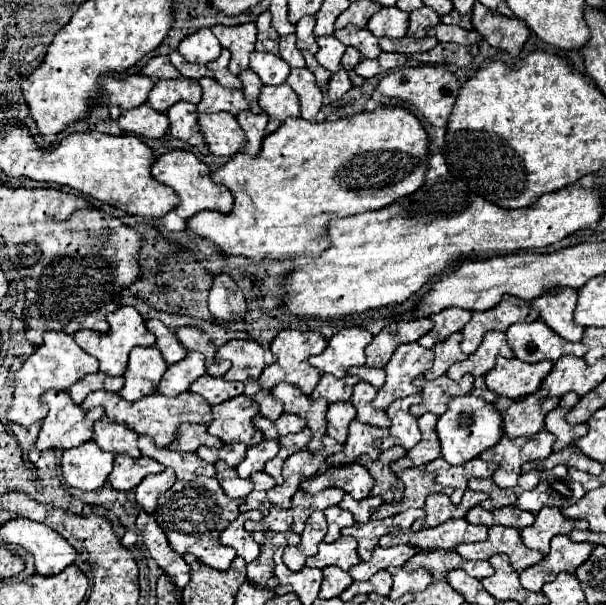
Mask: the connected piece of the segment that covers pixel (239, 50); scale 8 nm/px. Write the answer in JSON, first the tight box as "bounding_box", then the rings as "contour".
{"bounding_box":[214,24,256,74],"contour":[[[240,24],[240,26],[214,26],[214,36],[220,40],[222,48],[232,52],[230,72],[240,74],[248,68],[248,56],[254,52],[256,42],[256,24]]]}

